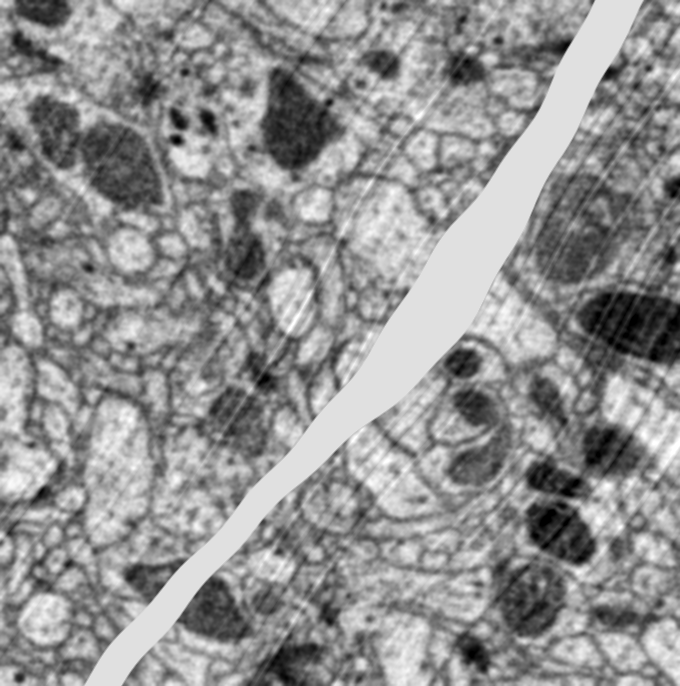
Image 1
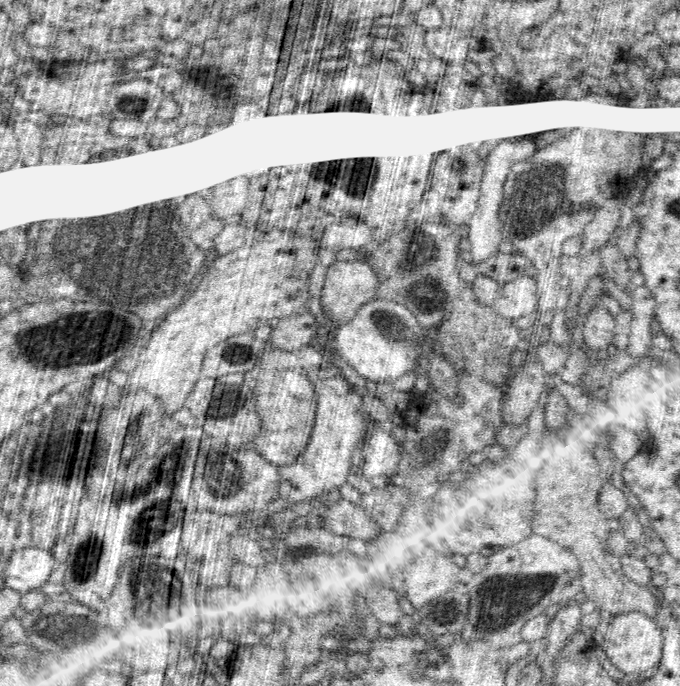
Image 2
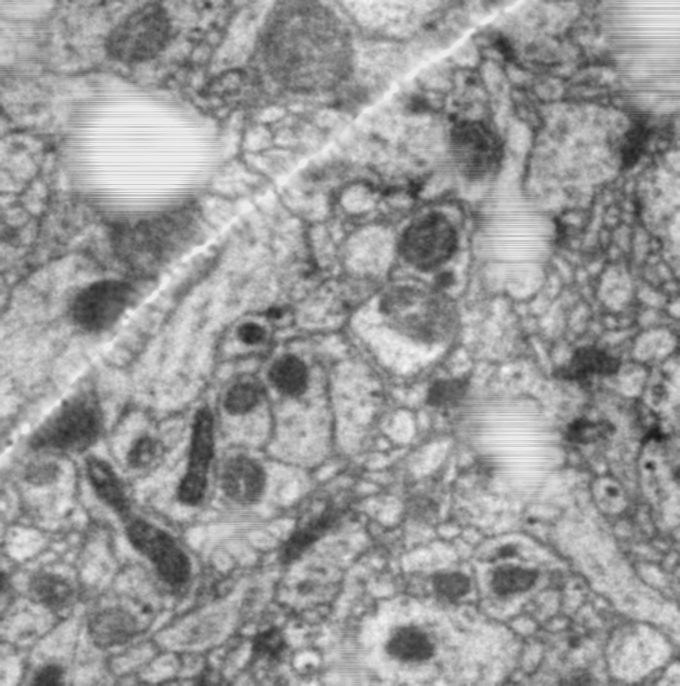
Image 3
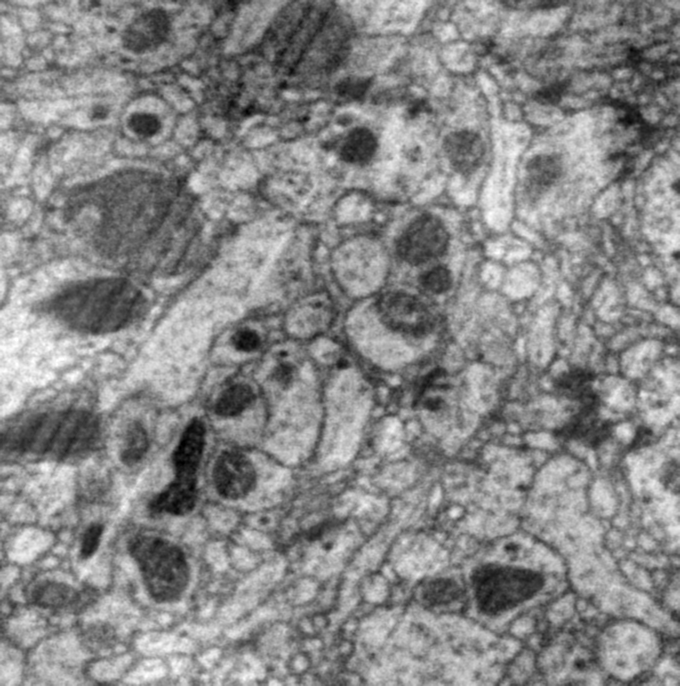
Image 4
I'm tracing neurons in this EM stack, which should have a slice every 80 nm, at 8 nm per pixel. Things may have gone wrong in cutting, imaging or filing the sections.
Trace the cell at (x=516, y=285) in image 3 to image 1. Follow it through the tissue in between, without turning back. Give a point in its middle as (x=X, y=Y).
(x=129, y=253)

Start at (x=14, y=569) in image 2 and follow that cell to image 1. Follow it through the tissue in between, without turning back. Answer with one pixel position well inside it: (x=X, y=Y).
(x=654, y=550)

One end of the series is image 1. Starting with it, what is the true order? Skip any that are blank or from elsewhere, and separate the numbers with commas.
1, 2, 4, 3

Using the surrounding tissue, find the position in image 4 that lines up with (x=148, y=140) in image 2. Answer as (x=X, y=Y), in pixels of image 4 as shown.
(x=159, y=157)

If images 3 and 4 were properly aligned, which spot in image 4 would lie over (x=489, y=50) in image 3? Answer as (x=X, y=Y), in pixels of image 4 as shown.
(x=484, y=56)

